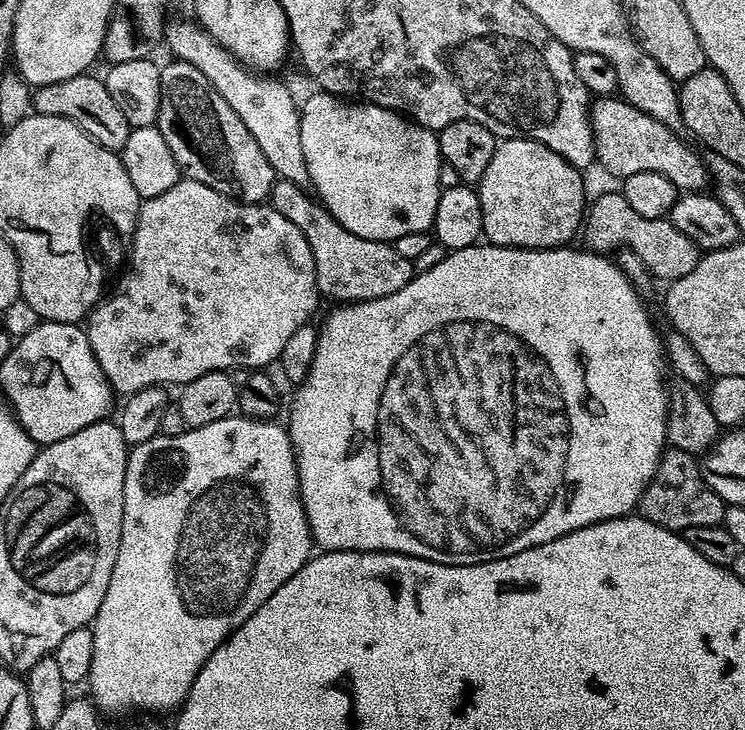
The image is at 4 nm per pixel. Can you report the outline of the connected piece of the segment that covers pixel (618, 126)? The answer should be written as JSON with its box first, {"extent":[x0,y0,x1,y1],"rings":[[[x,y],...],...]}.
{"extent":[590,95,710,192],"rings":[[[611,95],[593,99],[590,115],[596,160],[610,175],[623,178],[650,170],[654,174],[666,174],[670,182],[674,182],[674,186],[684,192],[698,192],[709,187],[710,177],[705,157],[692,152],[691,146],[683,140],[683,135],[662,126],[662,122],[650,118],[650,114]]]}

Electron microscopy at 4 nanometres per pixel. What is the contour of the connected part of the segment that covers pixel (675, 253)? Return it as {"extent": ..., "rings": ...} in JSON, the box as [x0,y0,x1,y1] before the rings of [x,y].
{"extent":[582,190,702,282],"rings":[[[620,190],[604,192],[593,204],[591,201],[587,205],[582,240],[591,251],[601,254],[612,254],[615,248],[629,248],[663,282],[671,282],[682,278],[682,274],[690,274],[690,270],[698,266],[702,255],[702,249],[690,242],[682,230],[675,228],[671,219],[642,218],[642,214],[636,213],[630,202],[626,202]]]}

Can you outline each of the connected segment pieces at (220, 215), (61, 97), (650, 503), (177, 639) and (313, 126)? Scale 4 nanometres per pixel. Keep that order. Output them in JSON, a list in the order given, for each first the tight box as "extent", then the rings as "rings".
[{"extent":[86,178,322,398],"rings":[[[181,178],[174,186],[170,186],[166,194],[158,194],[158,198],[150,198],[141,203],[127,264],[128,273],[125,274],[124,281],[117,286],[116,293],[109,300],[108,297],[101,299],[100,303],[89,312],[86,321],[90,350],[94,350],[94,358],[98,358],[98,366],[102,366],[102,374],[106,374],[113,393],[120,395],[121,392],[121,397],[124,398],[147,388],[173,386],[172,384],[183,386],[186,382],[194,382],[194,378],[202,378],[202,374],[228,372],[234,367],[262,370],[270,362],[280,359],[282,346],[286,346],[294,330],[298,330],[313,319],[316,307],[322,303],[316,285],[314,254],[310,254],[310,246],[302,230],[298,230],[298,226],[294,226],[290,218],[282,218],[282,214],[278,214],[278,210],[274,210],[271,203],[244,204],[241,200],[231,200],[230,197],[223,196],[218,190],[202,182],[194,182],[187,178]]]},{"extent":[32,75,130,150],"rings":[[[92,75],[66,78],[66,82],[50,82],[36,88],[32,94],[32,112],[38,116],[66,118],[78,125],[87,136],[97,140],[102,147],[119,150],[126,146],[130,131],[128,123],[121,108],[114,103],[110,90],[106,90],[103,79],[99,75]]]},{"extent":[638,447,725,534],"rings":[[[673,447],[661,456],[654,478],[646,486],[638,505],[639,511],[650,522],[681,534],[690,526],[723,525],[725,507],[724,500],[710,490],[706,478],[700,473],[697,457]]]},{"extent":[86,414,314,714],"rings":[[[233,414],[226,418],[218,418],[218,422],[210,422],[210,426],[188,428],[185,432],[177,436],[161,436],[157,434],[154,438],[135,445],[129,451],[128,465],[126,466],[126,482],[124,483],[122,538],[118,546],[118,558],[114,562],[114,574],[110,574],[110,586],[106,586],[106,598],[102,598],[102,606],[98,606],[98,614],[90,625],[94,634],[94,662],[90,662],[90,674],[88,675],[86,684],[87,687],[92,687],[90,696],[97,709],[104,711],[105,708],[108,712],[136,712],[132,714],[160,714],[156,712],[168,712],[171,708],[172,711],[179,709],[180,705],[188,697],[189,690],[194,686],[194,678],[198,678],[198,670],[202,670],[202,666],[210,658],[210,654],[214,654],[214,650],[218,650],[220,643],[235,628],[242,626],[242,622],[246,622],[246,618],[250,618],[250,614],[254,614],[254,610],[258,610],[258,606],[262,606],[262,602],[266,602],[266,598],[270,598],[270,594],[274,594],[274,590],[278,590],[278,586],[282,586],[282,582],[286,582],[294,574],[298,574],[298,570],[302,570],[302,566],[313,555],[314,541],[312,539],[312,531],[308,525],[304,503],[300,497],[300,483],[298,482],[298,470],[296,469],[296,452],[292,449],[287,427],[283,423],[276,423],[277,421],[275,419],[257,420],[254,416]]]},{"extent":[299,90,441,242],"rings":[[[323,90],[313,91],[313,96],[308,101],[299,105],[300,133],[302,134],[302,155],[306,157],[306,170],[312,179],[311,187],[325,210],[339,222],[343,228],[350,230],[350,234],[358,234],[358,238],[370,238],[371,240],[386,240],[395,242],[402,238],[402,234],[418,234],[429,231],[436,223],[436,211],[438,210],[438,198],[441,194],[441,186],[438,182],[438,170],[441,166],[440,142],[437,133],[431,128],[423,128],[415,120],[389,108],[383,108],[377,104],[367,102],[353,102],[343,96],[335,96],[332,92]]]}]

